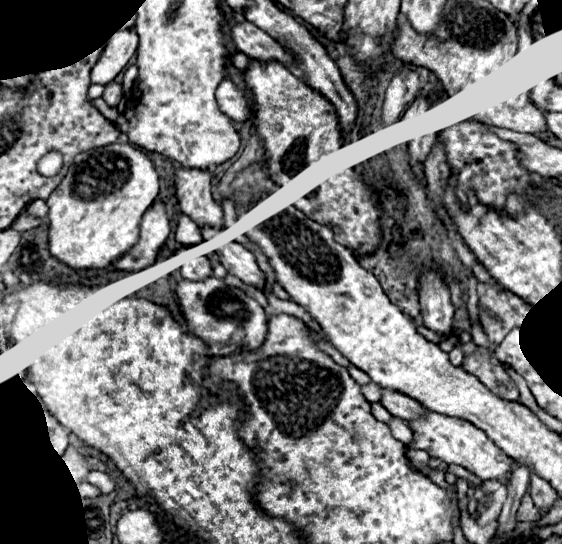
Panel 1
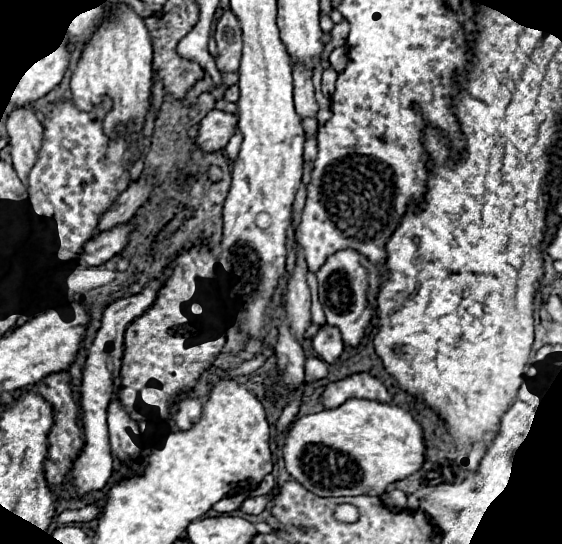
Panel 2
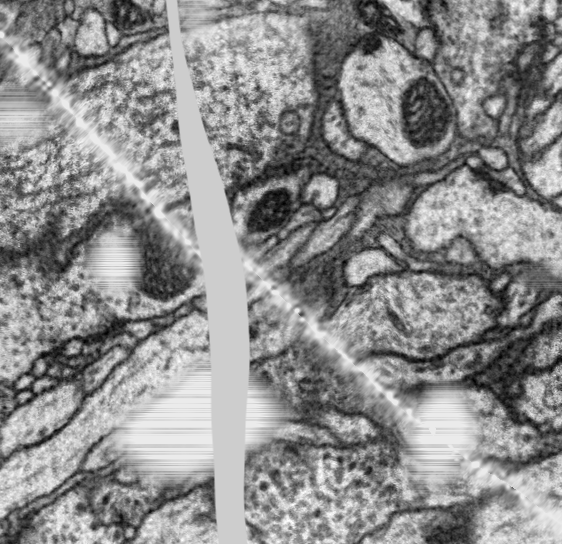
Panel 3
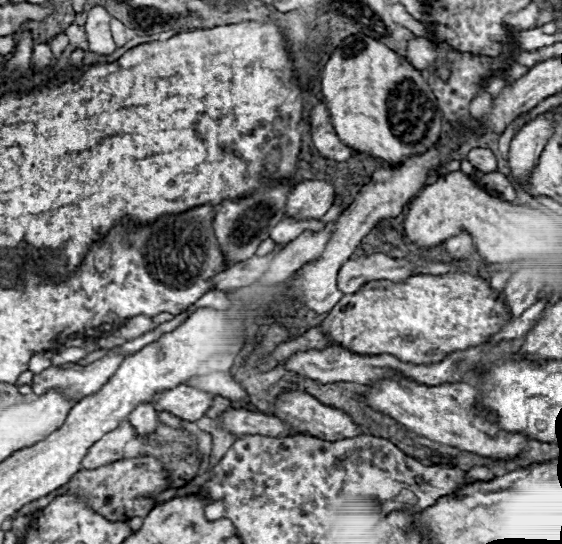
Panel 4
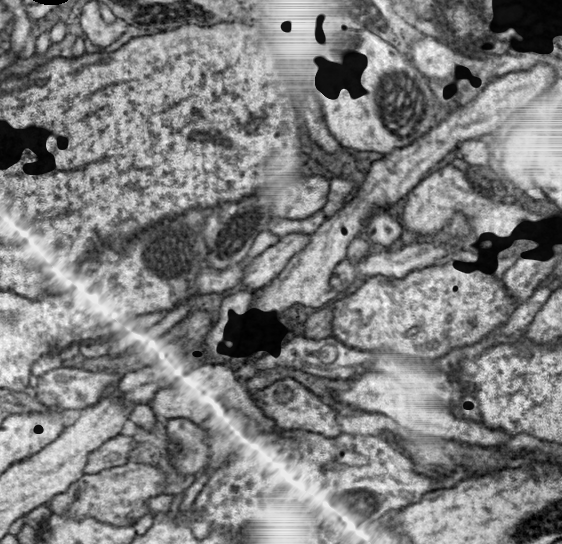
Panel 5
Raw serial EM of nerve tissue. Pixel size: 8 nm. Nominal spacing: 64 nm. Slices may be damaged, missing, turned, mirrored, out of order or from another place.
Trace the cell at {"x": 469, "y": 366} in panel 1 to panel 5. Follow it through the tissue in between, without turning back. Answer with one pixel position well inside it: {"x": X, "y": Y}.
{"x": 111, "y": 454}

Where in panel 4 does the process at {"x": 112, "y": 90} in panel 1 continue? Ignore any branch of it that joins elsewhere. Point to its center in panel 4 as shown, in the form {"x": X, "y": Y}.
{"x": 482, "y": 159}

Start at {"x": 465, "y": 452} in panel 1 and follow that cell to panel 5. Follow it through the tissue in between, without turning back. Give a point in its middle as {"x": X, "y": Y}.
{"x": 22, "y": 435}

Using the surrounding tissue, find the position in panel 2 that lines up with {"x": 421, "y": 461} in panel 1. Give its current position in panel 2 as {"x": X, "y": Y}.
{"x": 340, "y": 50}

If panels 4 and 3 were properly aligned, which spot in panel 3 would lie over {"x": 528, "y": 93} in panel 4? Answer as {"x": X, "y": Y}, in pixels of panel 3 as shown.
{"x": 540, "y": 88}

